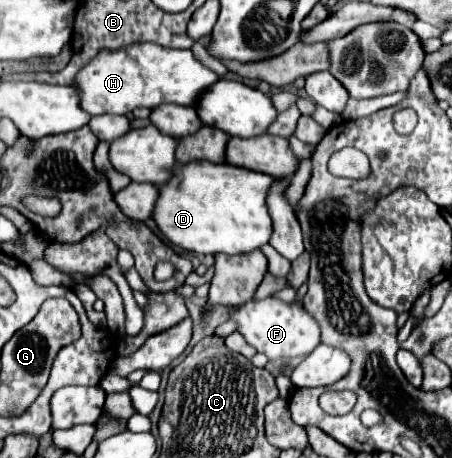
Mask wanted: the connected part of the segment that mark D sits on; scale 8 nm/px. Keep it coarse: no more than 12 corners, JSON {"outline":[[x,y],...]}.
{"outline":[[175,166],[153,220],[195,254],[267,244],[271,176]]}

